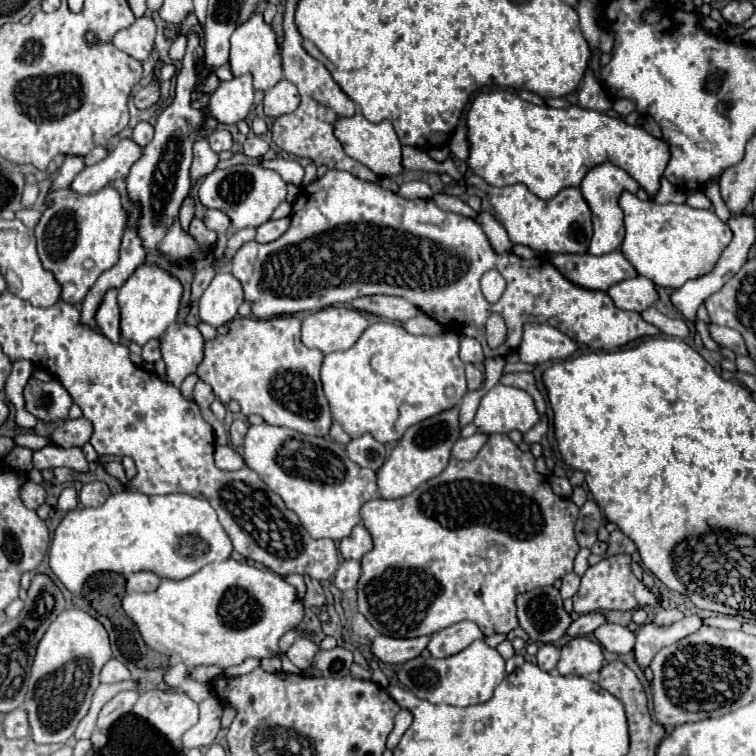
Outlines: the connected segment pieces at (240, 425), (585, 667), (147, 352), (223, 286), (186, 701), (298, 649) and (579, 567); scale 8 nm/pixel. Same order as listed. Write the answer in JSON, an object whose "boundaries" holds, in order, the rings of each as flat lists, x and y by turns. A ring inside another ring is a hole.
{"boundaries":[[[236,419,236,421,232,423,232,427,230,427,230,439,232,439,232,445,234,445,234,447,242,445,246,431,248,431,248,421]],[[574,637,560,649,558,673,560,675,582,675,588,677,602,667,602,647,588,637]],[[154,339,154,341,148,341,148,343,142,347,142,359,144,359,144,361,150,361,150,363,154,363,154,361,160,359,160,349,158,349,158,341,156,341,156,339]],[[220,271,198,301,200,319,210,323,212,327,224,325,238,315,238,307,242,305,242,301,244,291,240,281,232,273]],[[144,691,134,705,134,713,160,729,176,749,180,747,182,735,198,721,198,705,178,691]],[[298,637,298,639,292,643,292,647,286,651,286,657,288,657,298,669,308,669,308,665,312,665,316,653,318,653,318,645,316,645,316,643]],[[582,547,574,559,574,573,576,575,584,575,584,571,588,569,588,555,590,555,590,549,588,547]]]}

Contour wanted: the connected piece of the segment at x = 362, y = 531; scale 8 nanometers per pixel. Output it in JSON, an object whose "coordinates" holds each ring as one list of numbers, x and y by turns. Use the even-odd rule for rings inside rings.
{"coordinates":[[358,523,352,529,352,533,340,541,340,553,344,559,360,561,370,549,372,549,372,537,362,523]]}

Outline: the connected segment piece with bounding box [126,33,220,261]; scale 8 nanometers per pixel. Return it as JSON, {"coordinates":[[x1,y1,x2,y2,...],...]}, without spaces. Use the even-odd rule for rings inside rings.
{"coordinates":[[188,35,188,49,182,59,182,67,176,73,176,95,172,103,160,113,156,121,154,139,144,147,140,161,132,165,130,175,126,177,126,189,130,199,142,203,142,219,138,221,138,233,144,241,144,247,148,251,168,255,172,261,194,261,198,257,204,257,204,249,198,247,194,237,184,233,178,223,178,209,190,191,188,169,192,163,192,147,196,141,208,137,218,127,218,121,212,117,210,109,192,109,192,93,196,89,200,89,200,93,210,95,220,85,216,71,206,65,204,57,206,55,200,35],[202,71,208,71,208,77,202,77]]}

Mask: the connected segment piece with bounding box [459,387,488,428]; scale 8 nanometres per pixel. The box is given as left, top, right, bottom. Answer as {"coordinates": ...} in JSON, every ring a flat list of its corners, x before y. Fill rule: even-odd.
{"coordinates":[[481,388,476,391,467,392,462,400,459,412,460,427,471,423,476,415,481,398,487,392,487,388]]}

